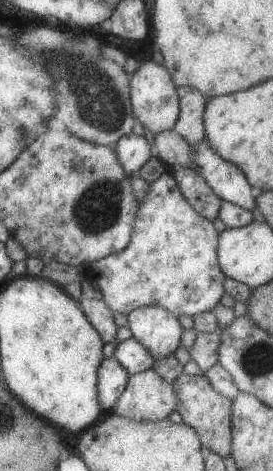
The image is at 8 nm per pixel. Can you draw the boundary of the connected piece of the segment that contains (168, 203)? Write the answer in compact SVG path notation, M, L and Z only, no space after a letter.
M164 173L154 183L150 184L150 191L146 193L144 201L140 201L136 223L132 227L132 241L124 251L118 251L104 259L91 262L86 266L85 278L96 289L102 292L102 300L110 310L128 316L130 311L138 307L158 305L176 317L194 317L198 313L213 311L221 297L225 294L224 281L218 260L219 233L212 221L199 215L180 192L178 183L170 173Z

